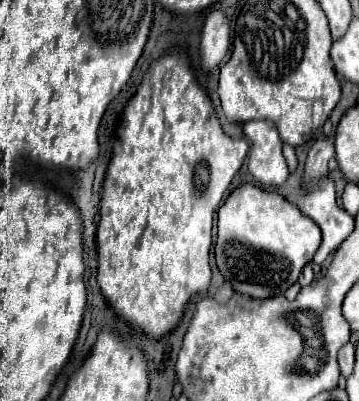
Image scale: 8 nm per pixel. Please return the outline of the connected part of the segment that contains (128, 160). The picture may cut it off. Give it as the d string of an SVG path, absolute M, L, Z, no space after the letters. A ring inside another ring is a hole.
M170 52L150 64L116 128L120 148L112 150L106 170L96 230L98 284L116 314L152 338L174 330L186 302L196 292L208 290L212 216L248 152L248 142L228 138L212 112L212 102L196 82L188 56Z

